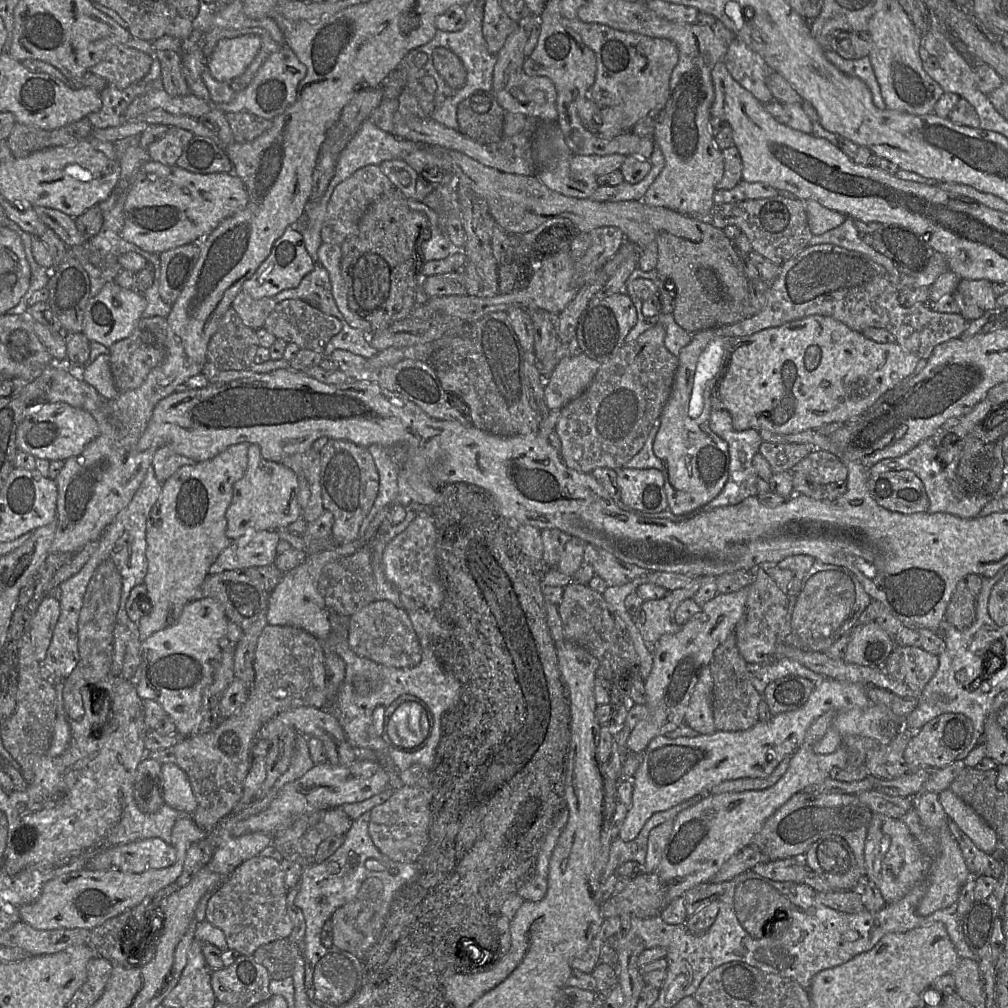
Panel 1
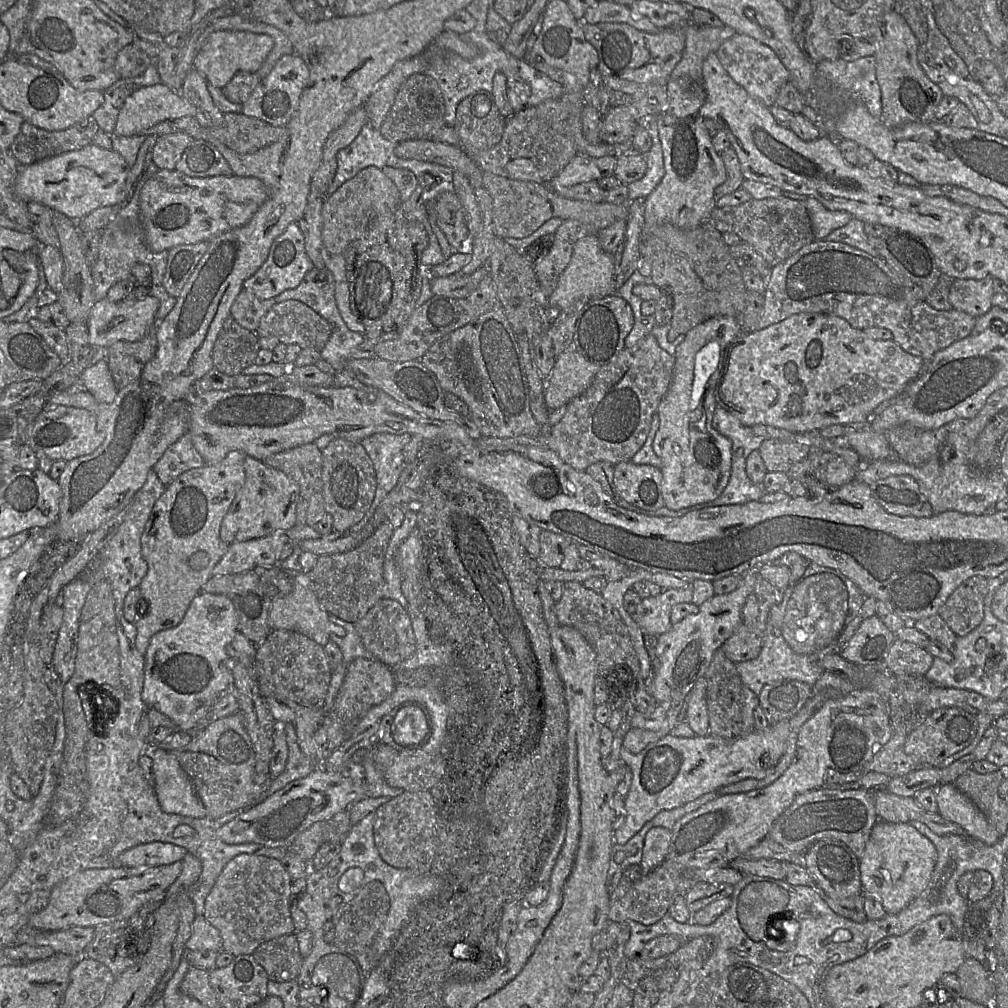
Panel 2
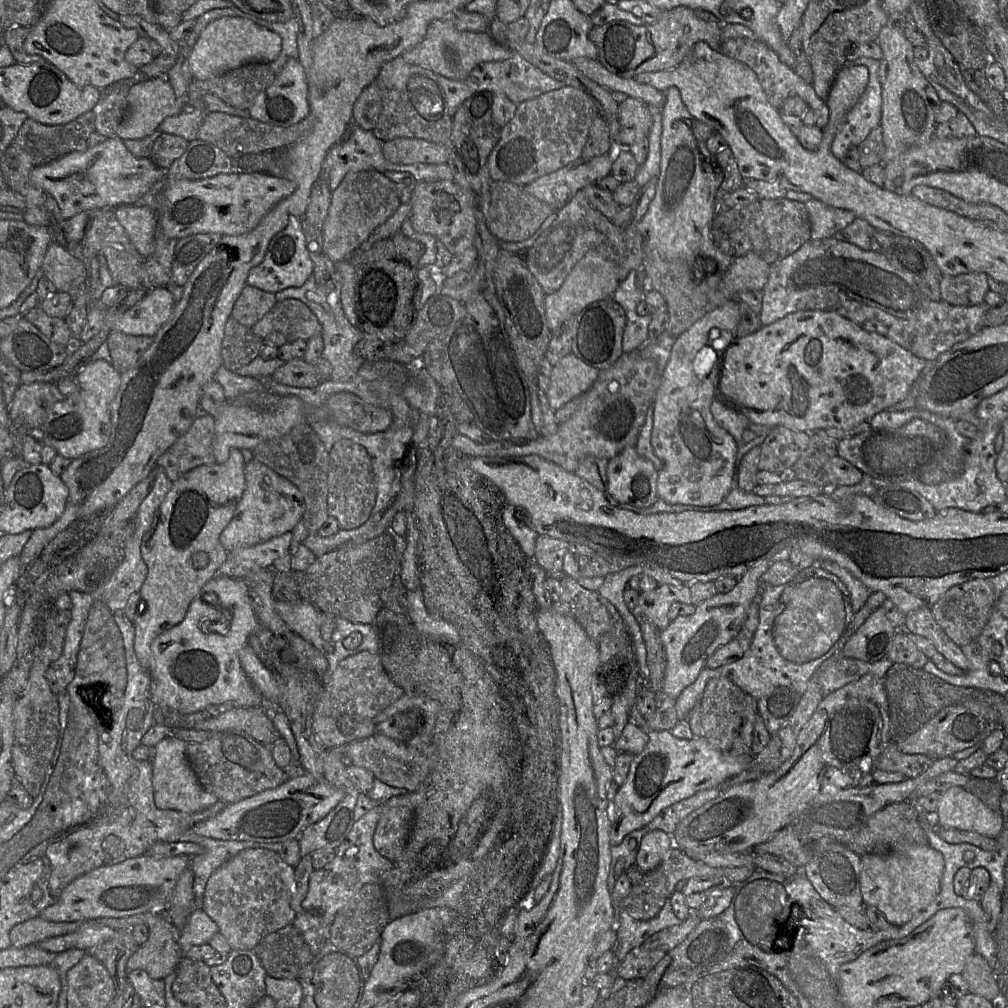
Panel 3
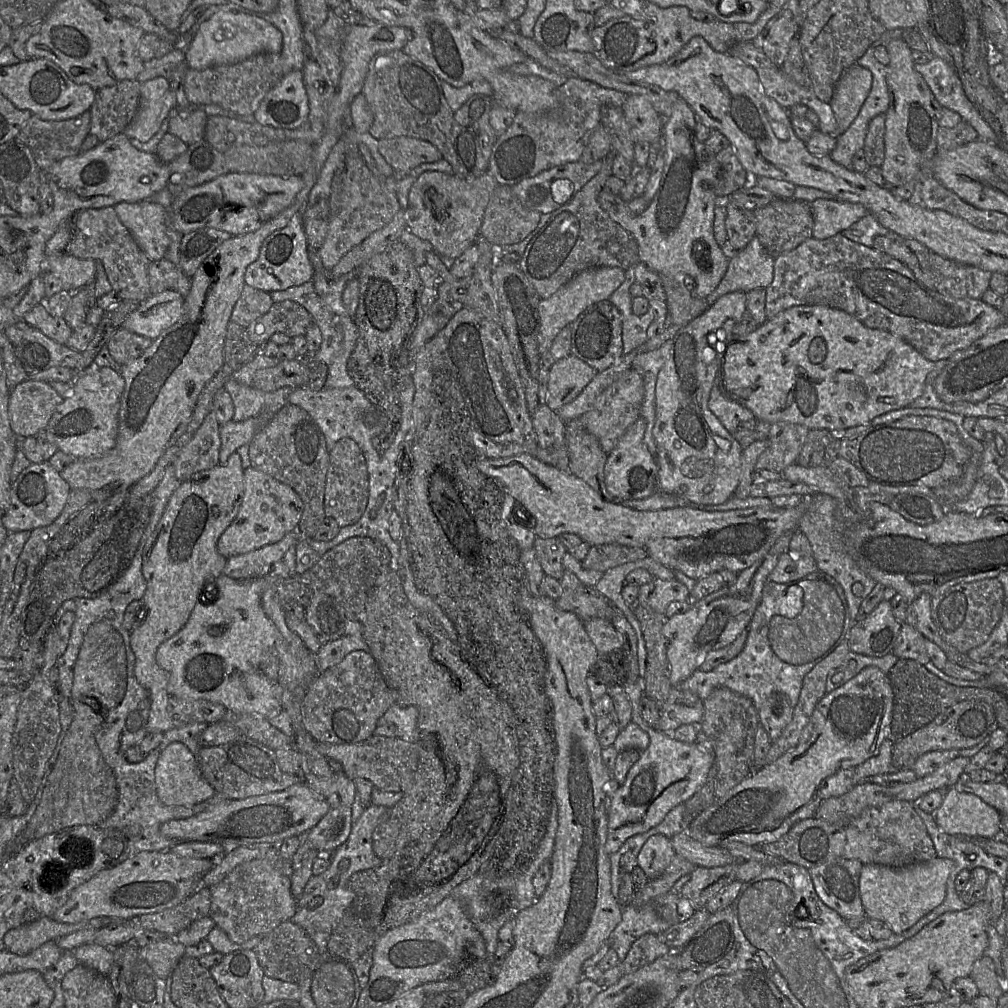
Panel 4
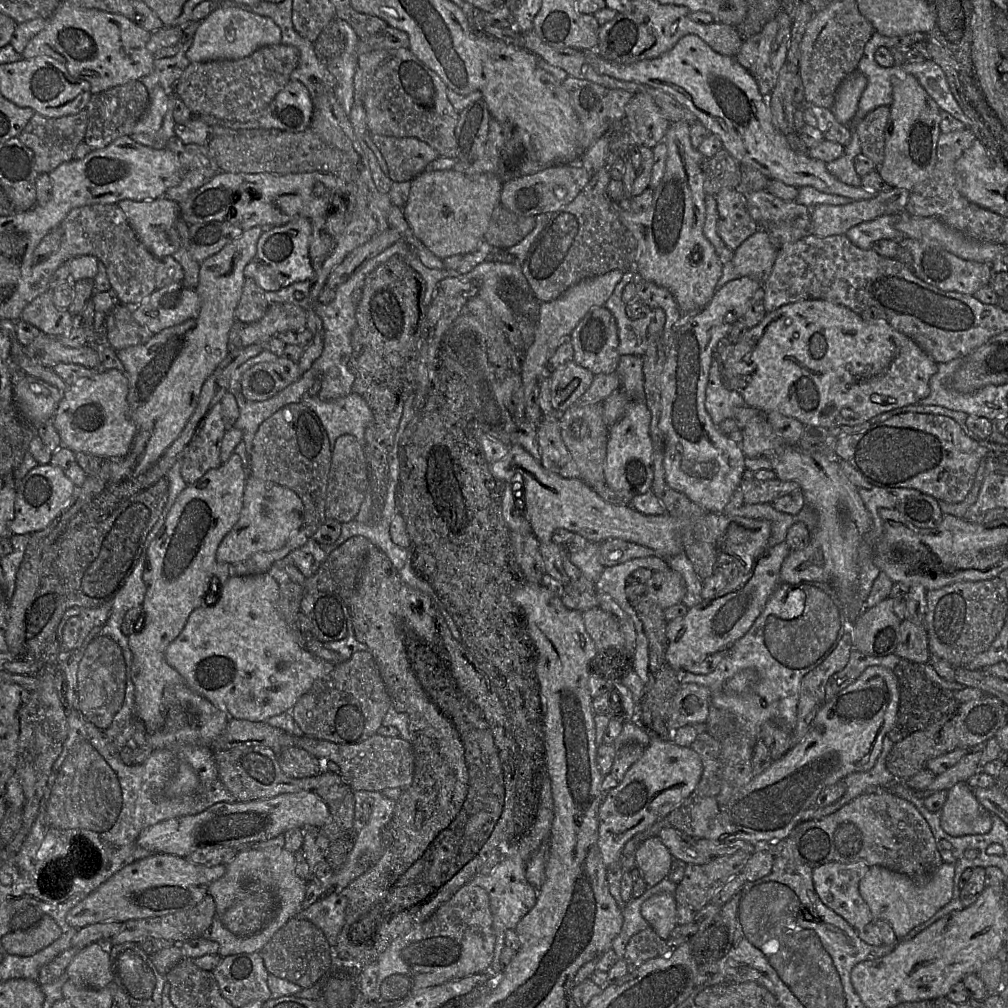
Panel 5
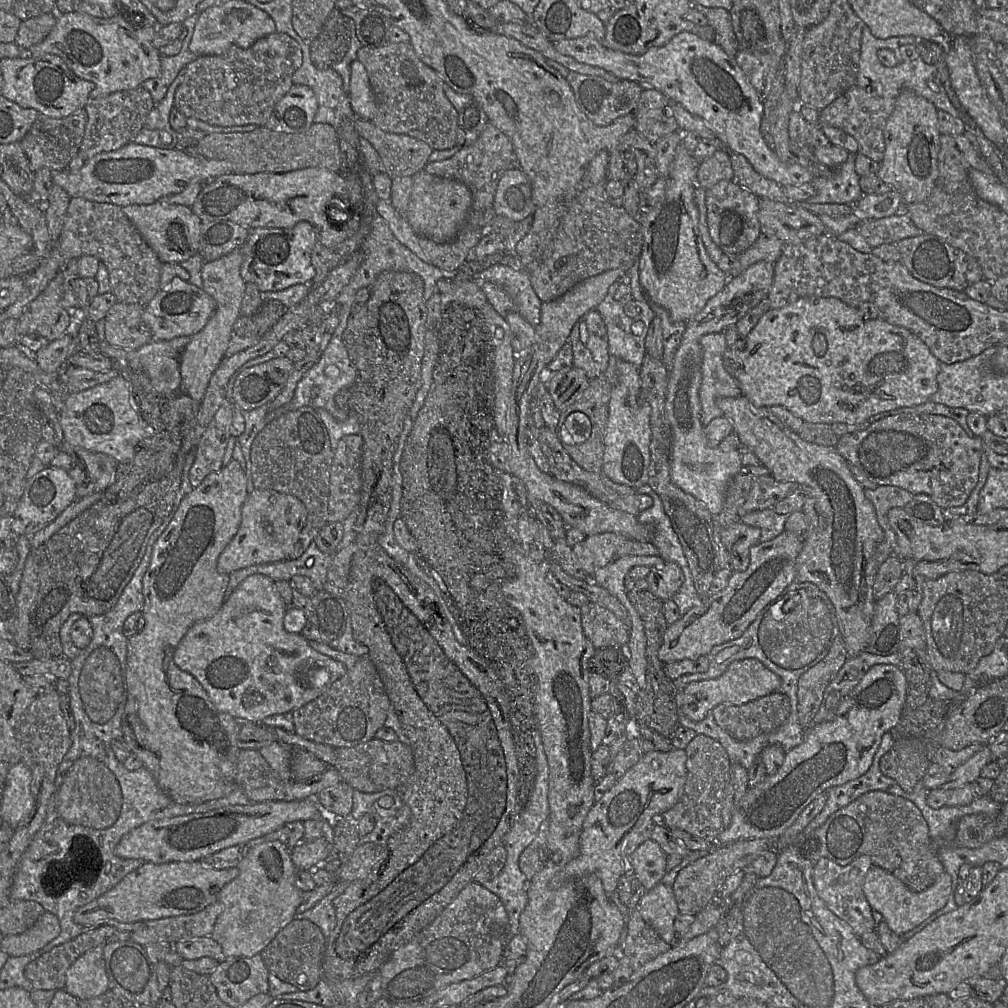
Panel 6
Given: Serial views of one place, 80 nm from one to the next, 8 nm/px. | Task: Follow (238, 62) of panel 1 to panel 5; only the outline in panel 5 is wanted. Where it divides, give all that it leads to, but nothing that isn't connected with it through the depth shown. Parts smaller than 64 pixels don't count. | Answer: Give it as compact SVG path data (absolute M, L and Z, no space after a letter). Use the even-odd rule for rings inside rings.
M219 7L199 24L186 52L186 57L191 63L238 60L251 55L261 47L278 45L281 43L281 39L281 30L271 18L239 7Z

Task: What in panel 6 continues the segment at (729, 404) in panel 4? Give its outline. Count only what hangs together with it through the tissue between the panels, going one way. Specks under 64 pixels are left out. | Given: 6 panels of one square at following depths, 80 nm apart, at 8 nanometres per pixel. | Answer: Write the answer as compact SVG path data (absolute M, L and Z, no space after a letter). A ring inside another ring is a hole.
M725 332L709 333L700 339L702 348L702 382L699 391L701 404L701 422L704 427L714 418L723 416L717 405L717 400L723 397L738 397L742 395L737 380L724 367L723 356L727 348Z

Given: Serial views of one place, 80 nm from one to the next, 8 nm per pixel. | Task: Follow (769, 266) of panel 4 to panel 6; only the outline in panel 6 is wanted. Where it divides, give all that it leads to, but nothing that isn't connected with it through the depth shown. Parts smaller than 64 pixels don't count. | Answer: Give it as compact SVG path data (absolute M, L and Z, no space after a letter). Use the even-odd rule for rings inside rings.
M760 234L752 246L737 256L736 267L727 273L728 277L741 274L748 267L759 261L775 263L780 257L783 247L784 244L779 239Z

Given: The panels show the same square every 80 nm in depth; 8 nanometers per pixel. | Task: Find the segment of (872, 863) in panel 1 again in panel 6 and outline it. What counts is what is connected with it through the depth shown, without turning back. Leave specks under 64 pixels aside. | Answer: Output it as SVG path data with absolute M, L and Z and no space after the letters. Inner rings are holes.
M878 866L870 868L863 885L864 894L872 909L881 913L888 926L898 935L912 930L942 909L948 902L951 890L952 877L946 871L926 890L914 892L893 874Z

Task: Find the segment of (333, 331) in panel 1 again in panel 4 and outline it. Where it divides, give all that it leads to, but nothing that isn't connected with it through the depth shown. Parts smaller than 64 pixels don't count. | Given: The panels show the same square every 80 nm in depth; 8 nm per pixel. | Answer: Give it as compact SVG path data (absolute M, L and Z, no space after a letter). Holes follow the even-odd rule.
M285 300L273 303L266 314L253 321L246 329L250 340L261 347L277 332L290 338L305 336L313 323L312 316L302 305Z

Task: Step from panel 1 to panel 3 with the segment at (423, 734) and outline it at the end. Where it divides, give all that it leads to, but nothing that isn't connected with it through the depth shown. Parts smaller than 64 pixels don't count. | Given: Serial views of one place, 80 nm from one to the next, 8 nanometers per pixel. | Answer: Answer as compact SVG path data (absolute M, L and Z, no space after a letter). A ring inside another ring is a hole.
M409 709L377 724L374 733L405 743L418 734L421 727L422 714L420 710Z

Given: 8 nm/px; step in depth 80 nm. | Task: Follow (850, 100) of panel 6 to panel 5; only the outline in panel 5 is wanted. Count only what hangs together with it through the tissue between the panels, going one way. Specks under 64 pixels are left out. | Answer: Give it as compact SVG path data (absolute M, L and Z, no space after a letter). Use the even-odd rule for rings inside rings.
M879 106L869 112L853 128L859 137L861 153L877 166L884 159L884 131L890 114L889 106Z

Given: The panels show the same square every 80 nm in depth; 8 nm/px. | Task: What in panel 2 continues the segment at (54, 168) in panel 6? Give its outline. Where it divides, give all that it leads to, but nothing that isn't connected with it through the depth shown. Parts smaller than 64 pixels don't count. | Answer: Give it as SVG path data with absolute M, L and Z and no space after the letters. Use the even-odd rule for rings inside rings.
M92 115L62 130L45 130L24 120L10 151L19 165L28 165L80 149L92 143L98 131L99 126Z

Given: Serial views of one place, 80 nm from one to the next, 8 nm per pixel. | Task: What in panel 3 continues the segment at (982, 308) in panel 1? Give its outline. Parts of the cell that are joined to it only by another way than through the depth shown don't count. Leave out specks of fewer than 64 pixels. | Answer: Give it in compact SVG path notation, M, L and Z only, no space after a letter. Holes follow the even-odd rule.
M986 273L944 274L940 282L942 300L962 306L983 304L989 291L987 278Z

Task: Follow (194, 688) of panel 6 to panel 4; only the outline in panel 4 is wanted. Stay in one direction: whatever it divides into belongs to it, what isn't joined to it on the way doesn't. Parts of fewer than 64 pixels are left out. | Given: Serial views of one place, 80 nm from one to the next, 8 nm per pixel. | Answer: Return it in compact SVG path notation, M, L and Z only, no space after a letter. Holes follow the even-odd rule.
M235 451L226 464L200 471L191 478L181 481L171 495L163 516L152 535L148 538L142 555L142 573L146 581L146 591L142 600L145 614L143 622L130 634L130 646L135 656L134 675L138 683L150 696L150 712L147 720L147 732L165 733L170 729L189 723L214 724L223 720L227 709L207 700L182 700L168 693L169 673L162 669L156 661L156 651L166 640L178 633L186 624L194 606L207 582L223 575L227 559L219 554L217 543L222 533L235 519L244 496L244 469L240 455Z

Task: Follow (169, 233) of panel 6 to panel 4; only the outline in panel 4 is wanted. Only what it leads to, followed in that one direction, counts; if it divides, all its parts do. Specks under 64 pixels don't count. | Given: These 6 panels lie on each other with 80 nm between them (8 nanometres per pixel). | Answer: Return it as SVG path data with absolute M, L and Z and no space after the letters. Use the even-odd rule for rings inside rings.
M149 200L120 202L114 208L147 258L150 261L162 259L170 245L167 234L170 208Z

